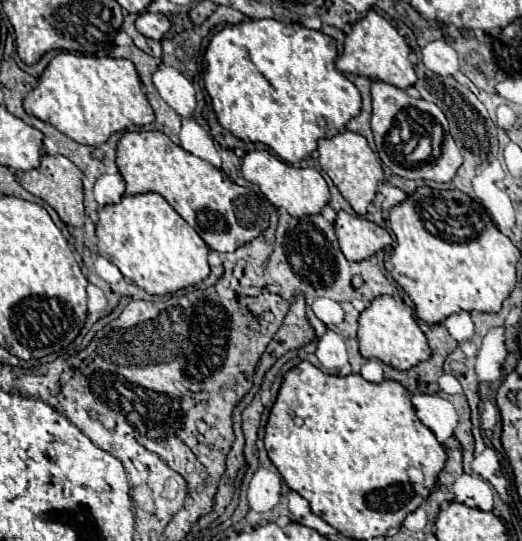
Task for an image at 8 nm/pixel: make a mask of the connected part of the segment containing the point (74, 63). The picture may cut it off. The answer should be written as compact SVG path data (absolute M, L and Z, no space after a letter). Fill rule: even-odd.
M60 52L50 60L38 78L38 86L26 94L24 110L52 124L68 138L90 146L104 144L114 132L146 126L154 120L154 110L146 100L138 72L130 60L72 52Z

